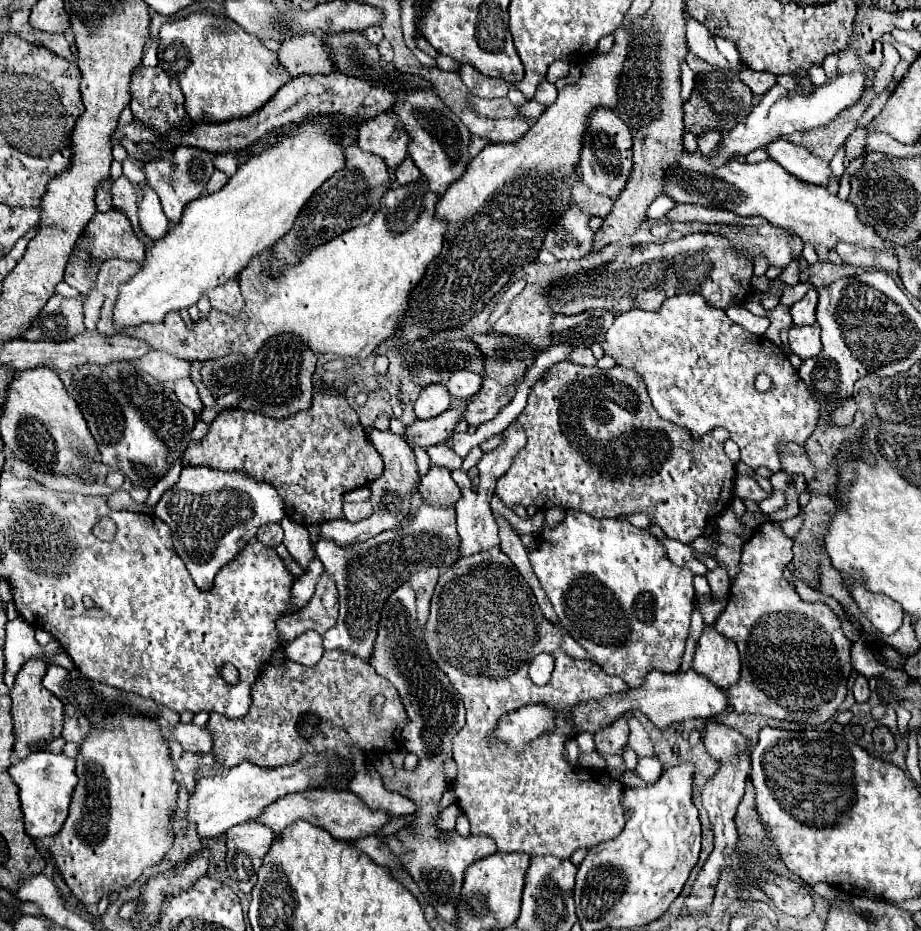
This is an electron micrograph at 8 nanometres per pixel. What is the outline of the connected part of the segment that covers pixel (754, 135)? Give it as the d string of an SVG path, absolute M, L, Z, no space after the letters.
M865 72L837 74L825 86L815 88L811 94L799 92L799 88L785 90L779 84L773 86L767 94L763 94L761 102L751 110L751 114L745 120L741 120L731 132L727 132L723 136L721 148L715 154L715 158L711 156L711 162L723 164L737 154L747 156L751 150L767 146L775 138L781 138L781 136L787 136L793 132L809 132L809 130L823 128L823 126L831 124L831 120L835 120L835 116L839 116L843 110L855 106L861 100L863 90L865 90L865 78L867 78Z

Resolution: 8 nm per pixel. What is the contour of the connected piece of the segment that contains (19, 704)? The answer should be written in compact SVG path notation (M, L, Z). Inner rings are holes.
M31 658L27 660L15 680L15 686L11 690L11 716L13 716L13 732L15 732L15 746L13 752L17 758L25 758L27 756L27 748L37 744L37 742L51 742L55 738L61 736L61 728L63 728L63 704L51 696L51 692L47 692L41 684L43 676L47 672L47 664L41 658Z

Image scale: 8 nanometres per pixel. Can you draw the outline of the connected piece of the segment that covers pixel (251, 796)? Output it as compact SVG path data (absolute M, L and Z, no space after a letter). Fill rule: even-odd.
M305 754L299 762L295 762L291 766L283 766L283 768L267 768L265 770L255 764L243 762L235 768L231 768L229 772L225 772L223 776L215 774L209 778L201 778L201 780L197 780L197 786L189 798L189 806L185 812L185 830L191 824L195 824L201 840L221 836L235 824L247 822L251 818L255 820L263 812L265 806L273 804L277 798L283 798L285 794L301 792L307 788L319 788L321 780L329 772L329 766L331 766L333 774L343 770L343 766L339 764L339 760L335 756Z

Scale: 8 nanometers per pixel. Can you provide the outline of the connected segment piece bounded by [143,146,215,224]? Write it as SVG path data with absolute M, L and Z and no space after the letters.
M177 146L173 154L161 158L161 160L153 160L153 162L143 164L147 180L149 180L151 188L157 192L157 196L161 198L163 212L169 218L171 224L177 224L181 220L183 210L185 210L185 206L191 200L197 200L199 196L207 194L205 184L207 184L209 176L215 170L213 164L211 164L211 160L213 160L213 154L207 152L207 150L189 148L189 146Z

